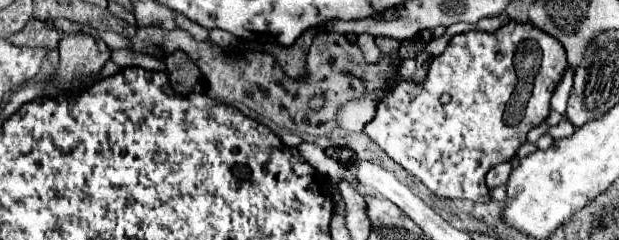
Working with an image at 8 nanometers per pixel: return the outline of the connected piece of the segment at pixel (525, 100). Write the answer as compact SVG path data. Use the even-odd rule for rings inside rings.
M509 20L503 28L499 28L495 34L485 34L485 32L465 32L465 34L457 34L449 40L445 52L441 56L435 56L429 64L429 72L425 76L423 82L415 84L415 82L409 82L409 80L401 80L379 104L377 104L377 112L373 116L371 122L365 124L365 134L389 156L393 158L397 164L401 164L409 174L413 174L415 178L419 178L435 196L439 198L465 198L465 200L473 200L473 202L489 202L489 188L485 186L485 174L501 164L501 162L509 162L517 148L521 144L525 144L525 136L531 128L539 126L547 116L549 116L549 100L551 100L551 94L555 90L555 86L559 84L561 76L565 74L567 70L567 58L565 58L565 50L561 44L557 44L557 40L553 40L553 36L537 30L535 26L531 24L517 24L513 20ZM441 94L449 94L451 100L447 104L441 104L439 98Z

